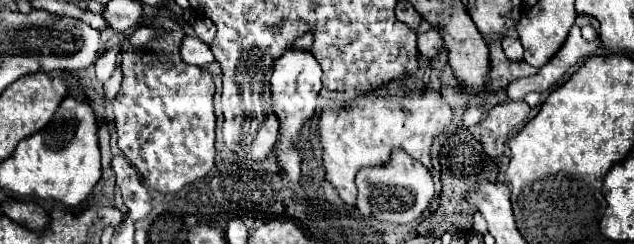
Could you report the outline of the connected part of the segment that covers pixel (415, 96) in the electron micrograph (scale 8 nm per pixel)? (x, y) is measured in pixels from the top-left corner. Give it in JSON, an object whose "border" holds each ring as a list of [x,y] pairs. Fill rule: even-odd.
{"border":[[[413,91],[405,97],[371,97],[359,95],[359,107],[349,111],[323,113],[319,135],[323,143],[325,181],[329,181],[339,197],[355,205],[355,175],[365,165],[383,165],[393,147],[403,147],[413,159],[431,169],[431,143],[451,123],[451,107],[437,91]]]}

